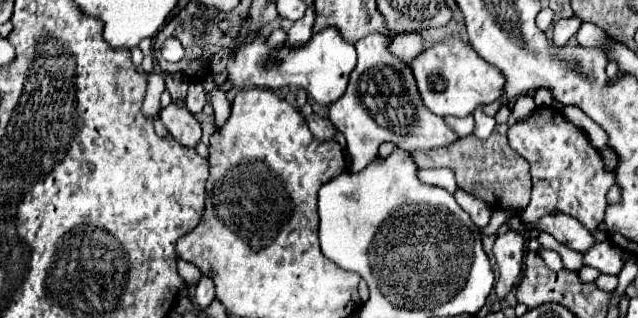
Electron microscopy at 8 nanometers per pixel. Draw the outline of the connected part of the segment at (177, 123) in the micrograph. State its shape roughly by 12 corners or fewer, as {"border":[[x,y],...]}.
{"border":[[171,103],[161,121],[177,143],[195,147],[201,125],[185,105]]}

